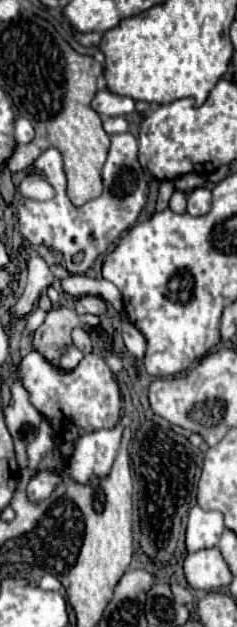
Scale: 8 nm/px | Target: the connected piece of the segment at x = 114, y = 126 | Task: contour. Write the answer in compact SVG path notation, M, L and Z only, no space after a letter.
M103 117L103 129L109 135L117 135L117 133L125 133L129 129L129 125L127 125L125 117Z

